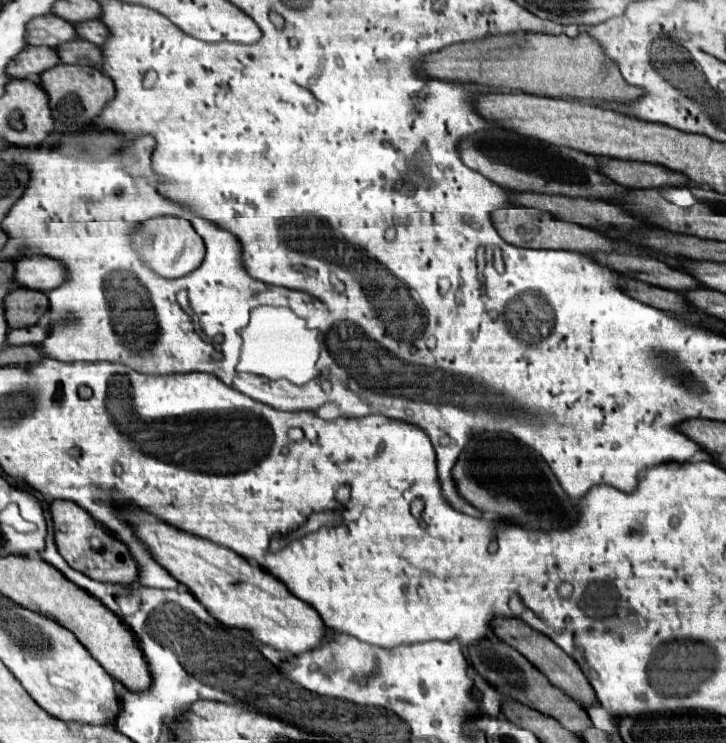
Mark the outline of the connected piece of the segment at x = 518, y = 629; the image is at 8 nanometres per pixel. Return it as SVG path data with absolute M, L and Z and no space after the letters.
M497 615L497 617L493 617L491 627L493 627L493 633L495 633L501 641L509 643L509 645L511 645L513 649L517 649L523 657L527 657L541 673L547 675L547 679L549 679L555 687L563 689L571 699L575 699L575 701L581 703L581 705L597 703L597 699L595 699L595 695L593 695L593 689L589 687L589 681L587 681L587 677L583 675L583 671L581 671L581 669L577 667L577 663L575 663L561 647L557 647L549 637L545 637L543 633L537 633L535 629L531 629L527 623L523 623L523 621L517 619L517 617L501 617L501 615Z

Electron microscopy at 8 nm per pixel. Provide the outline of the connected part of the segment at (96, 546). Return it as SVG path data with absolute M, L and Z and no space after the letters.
M51 501L49 511L53 519L53 535L57 551L73 569L105 583L137 581L137 563L133 563L133 557L129 555L127 547L121 541L113 539L101 525L97 525L87 511L81 511L81 507L69 501Z

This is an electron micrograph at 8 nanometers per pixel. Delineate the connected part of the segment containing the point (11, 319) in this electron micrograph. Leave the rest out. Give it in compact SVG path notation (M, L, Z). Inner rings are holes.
M23 287L11 289L3 305L5 305L5 319L11 329L39 325L49 311L45 293L29 291Z

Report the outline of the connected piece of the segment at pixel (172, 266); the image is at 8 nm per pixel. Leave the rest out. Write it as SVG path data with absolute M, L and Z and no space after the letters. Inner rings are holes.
M157 217L141 223L139 229L135 231L135 245L137 249L141 249L141 257L155 273L171 279L187 275L187 271L193 271L195 267L199 267L201 259L205 257L205 245L201 243L201 237L193 231L189 221L179 217ZM141 237L153 237L153 247L149 249L147 245L139 243Z

